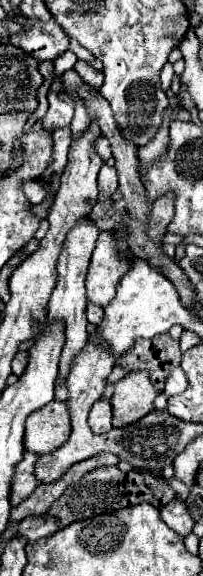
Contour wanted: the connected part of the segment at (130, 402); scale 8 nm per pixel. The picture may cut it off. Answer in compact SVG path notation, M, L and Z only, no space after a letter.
M130 372L128 376L120 378L116 384L114 384L114 394L110 398L110 406L112 406L112 424L116 428L122 428L122 426L128 426L136 420L140 420L142 416L146 416L152 408L154 408L154 398L156 398L156 390L154 386L150 384L148 380L148 372Z

